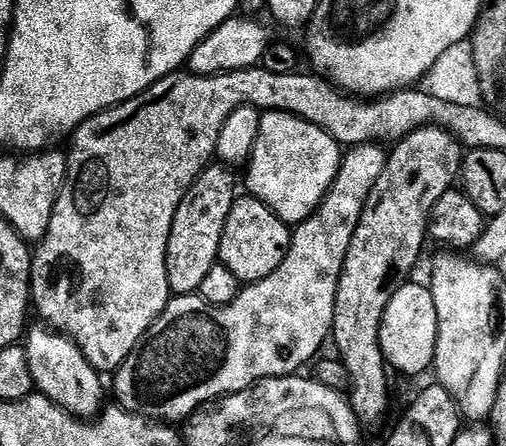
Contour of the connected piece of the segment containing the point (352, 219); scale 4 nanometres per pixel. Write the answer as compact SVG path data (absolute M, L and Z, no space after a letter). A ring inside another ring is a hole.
M378 143L347 148L326 198L316 212L293 230L284 263L280 263L272 275L243 287L232 303L210 305L197 295L171 296L170 302L142 336L132 355L128 355L126 362L113 374L117 404L130 413L178 423L209 401L251 389L258 381L269 377L289 377L305 370L302 368L319 356L317 353L321 351L322 344L325 341L327 344L331 336L336 291L348 247L368 203L368 195L372 195L372 187L376 187L376 179L380 179L384 171L387 156L387 150Z

